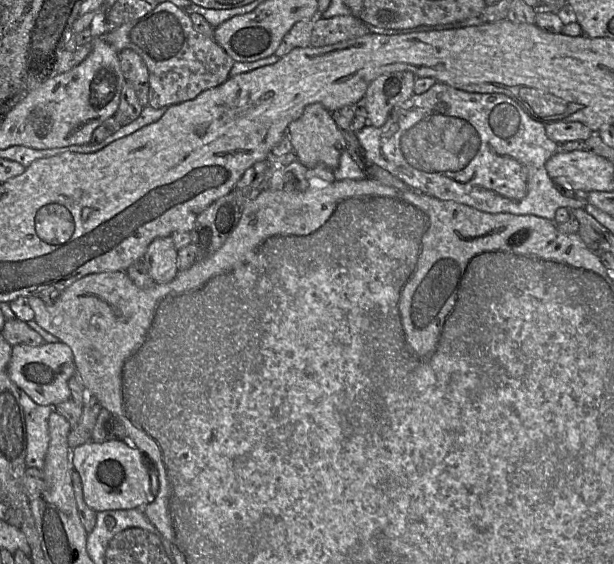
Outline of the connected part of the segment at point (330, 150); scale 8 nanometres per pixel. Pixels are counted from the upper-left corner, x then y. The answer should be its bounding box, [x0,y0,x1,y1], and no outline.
[286,103,346,170]

